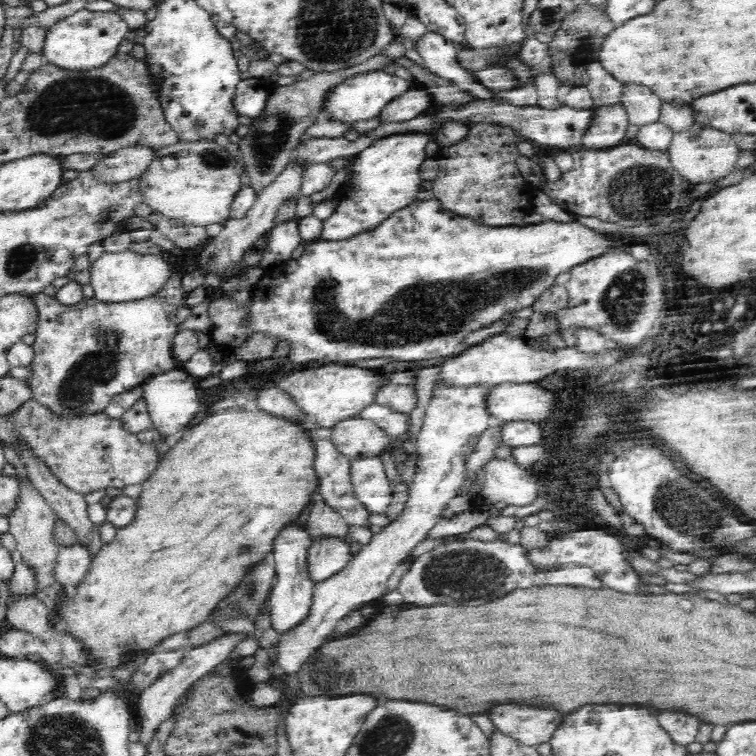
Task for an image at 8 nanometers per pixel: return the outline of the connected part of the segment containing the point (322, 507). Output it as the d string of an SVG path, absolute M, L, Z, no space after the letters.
M315 499L313 502L306 525L312 540L320 535L347 536L348 524L320 499Z

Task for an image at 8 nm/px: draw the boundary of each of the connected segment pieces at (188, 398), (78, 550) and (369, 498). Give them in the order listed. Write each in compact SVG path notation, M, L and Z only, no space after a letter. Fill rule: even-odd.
M175 368L170 372L149 374L148 378L140 385L142 390L141 399L146 403L151 424L162 433L170 433L170 437L175 439L178 434L182 434L194 415L202 409L200 393L196 387L196 380L190 373L182 368Z
M80 540L74 544L59 545L52 568L55 582L65 588L72 588L86 574L92 557L88 547Z
M362 457L350 461L349 473L356 498L369 512L384 513L392 491L379 457Z

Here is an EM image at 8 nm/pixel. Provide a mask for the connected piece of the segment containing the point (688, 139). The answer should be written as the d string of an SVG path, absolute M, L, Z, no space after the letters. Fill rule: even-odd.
M694 123L682 132L674 133L667 152L672 169L691 184L699 184L726 176L734 168L740 149L727 132L712 125Z

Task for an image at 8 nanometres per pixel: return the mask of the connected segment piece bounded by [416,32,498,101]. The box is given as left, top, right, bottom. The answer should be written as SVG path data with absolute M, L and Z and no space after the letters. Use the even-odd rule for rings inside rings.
M428 32L428 36L416 42L416 50L424 58L426 66L448 81L454 89L466 93L472 99L498 100L496 92L479 80L476 71L462 64L456 44L439 34Z

